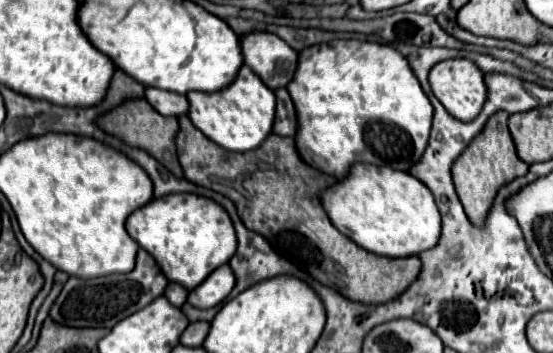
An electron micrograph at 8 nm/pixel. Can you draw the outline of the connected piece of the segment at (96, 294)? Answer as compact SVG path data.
M141 248L137 254L135 268L127 274L109 274L109 276L99 276L99 278L89 278L89 280L71 276L65 282L61 294L57 296L51 308L51 318L59 324L77 326L77 328L87 328L87 326L113 328L123 318L135 314L137 310L151 304L155 298L159 298L167 284L169 280L159 270L155 258L151 258L151 254L147 254Z

